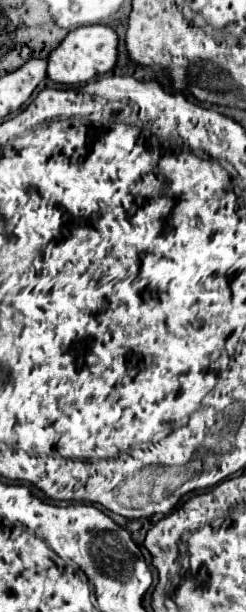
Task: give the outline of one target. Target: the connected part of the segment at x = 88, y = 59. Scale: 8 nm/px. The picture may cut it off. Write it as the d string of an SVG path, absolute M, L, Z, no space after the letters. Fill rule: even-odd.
M80 26L66 34L66 38L48 56L48 78L56 84L78 84L110 72L116 64L118 36L110 26Z

